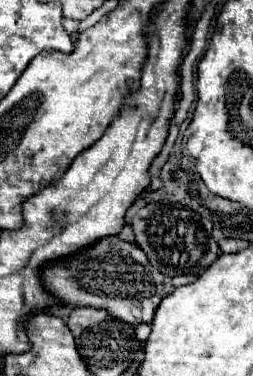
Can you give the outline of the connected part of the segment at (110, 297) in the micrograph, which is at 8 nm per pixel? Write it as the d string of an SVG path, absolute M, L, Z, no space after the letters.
M105 237L79 255L43 269L45 289L65 305L107 309L113 317L133 325L151 323L161 299L173 293L179 285L193 281L195 275L167 277L159 273L149 265L147 255L137 245L121 241L119 237Z

